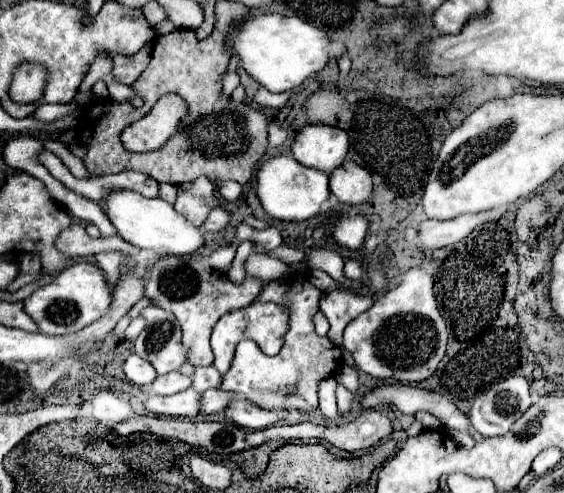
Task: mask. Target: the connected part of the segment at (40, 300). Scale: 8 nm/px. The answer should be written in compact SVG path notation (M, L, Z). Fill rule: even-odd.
M76 262L64 268L54 280L42 288L38 288L30 298L24 300L24 310L38 324L38 330L44 334L72 334L82 330L84 326L96 322L100 316L108 312L112 302L110 286L106 284L104 272L88 262Z

